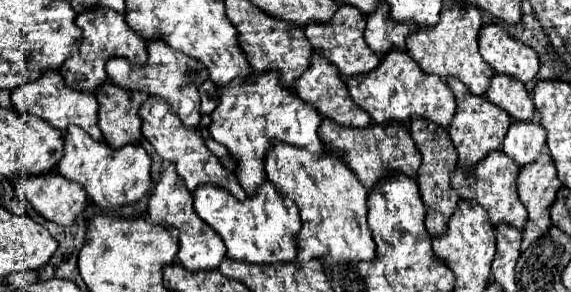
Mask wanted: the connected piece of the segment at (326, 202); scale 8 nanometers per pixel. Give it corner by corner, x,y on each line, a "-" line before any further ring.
276,142
266,156
266,174
282,196
294,200
300,212
302,230
298,234
296,266
304,268
308,262
320,260
326,272
330,272
340,262
372,262
372,258
376,258
372,232
366,224
366,190
338,156
326,152
326,156
320,158
296,146

